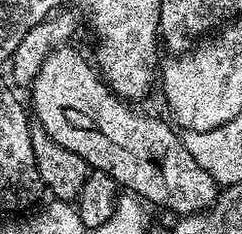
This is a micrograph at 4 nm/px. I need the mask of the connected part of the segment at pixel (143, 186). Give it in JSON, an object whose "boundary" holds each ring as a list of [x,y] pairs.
{"boundary":[[[62,45],[54,49],[43,61],[31,84],[31,111],[35,119],[37,114],[36,122],[45,130],[47,137],[51,137],[55,145],[63,145],[63,149],[79,153],[79,157],[87,161],[89,168],[107,173],[115,180],[118,188],[132,193],[146,204],[166,207],[167,210],[174,211],[174,216],[177,217],[208,211],[217,200],[219,185],[211,177],[211,173],[207,173],[207,169],[203,169],[203,165],[199,165],[199,161],[195,161],[191,153],[187,153],[184,138],[168,122],[165,124],[153,115],[140,115],[139,112],[132,111],[129,108],[132,106],[126,100],[117,98],[106,87],[105,80],[99,77],[94,64],[90,60],[88,63],[75,48],[69,46],[73,45]]]}

